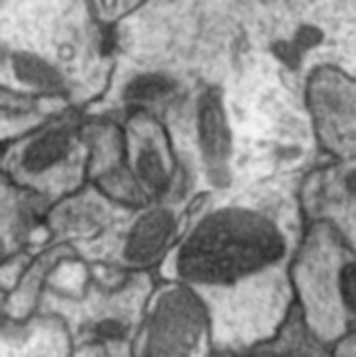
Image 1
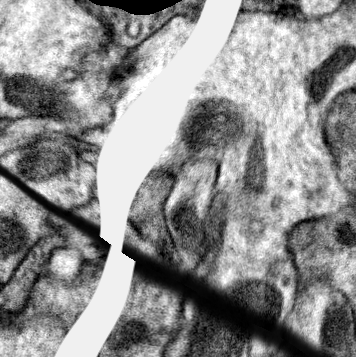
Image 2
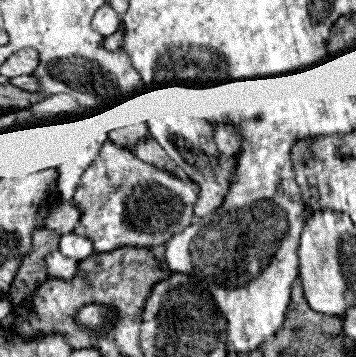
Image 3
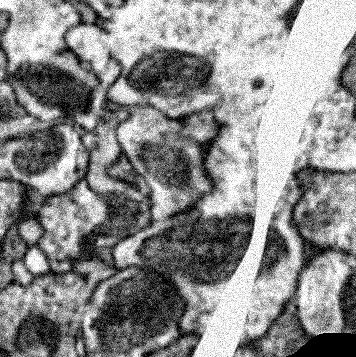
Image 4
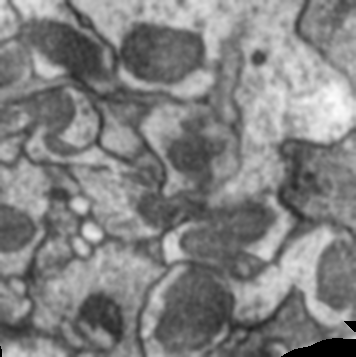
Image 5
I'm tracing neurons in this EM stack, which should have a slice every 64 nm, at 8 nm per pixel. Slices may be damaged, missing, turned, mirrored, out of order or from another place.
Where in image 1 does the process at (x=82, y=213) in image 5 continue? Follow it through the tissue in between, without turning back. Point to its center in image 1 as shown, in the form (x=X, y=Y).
(x=41, y=234)

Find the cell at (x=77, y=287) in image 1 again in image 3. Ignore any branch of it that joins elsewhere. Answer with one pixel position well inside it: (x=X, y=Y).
(x=64, y=268)

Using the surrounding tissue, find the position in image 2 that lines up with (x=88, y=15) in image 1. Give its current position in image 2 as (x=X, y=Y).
(x=105, y=40)

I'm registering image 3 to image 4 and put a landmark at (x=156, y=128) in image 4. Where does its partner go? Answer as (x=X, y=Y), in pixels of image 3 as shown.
(x=195, y=128)

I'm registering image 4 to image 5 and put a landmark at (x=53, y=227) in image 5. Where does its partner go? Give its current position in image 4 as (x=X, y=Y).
(x=1, y=250)

